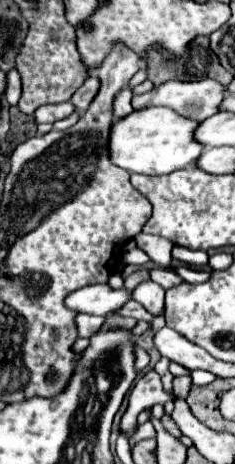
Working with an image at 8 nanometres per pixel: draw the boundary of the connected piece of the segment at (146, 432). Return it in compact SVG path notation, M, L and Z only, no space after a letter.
M149 420L137 428L137 431L130 438L129 443L131 447L133 447L133 445L135 445L135 443L141 439L154 437L156 437L156 431L152 422Z

